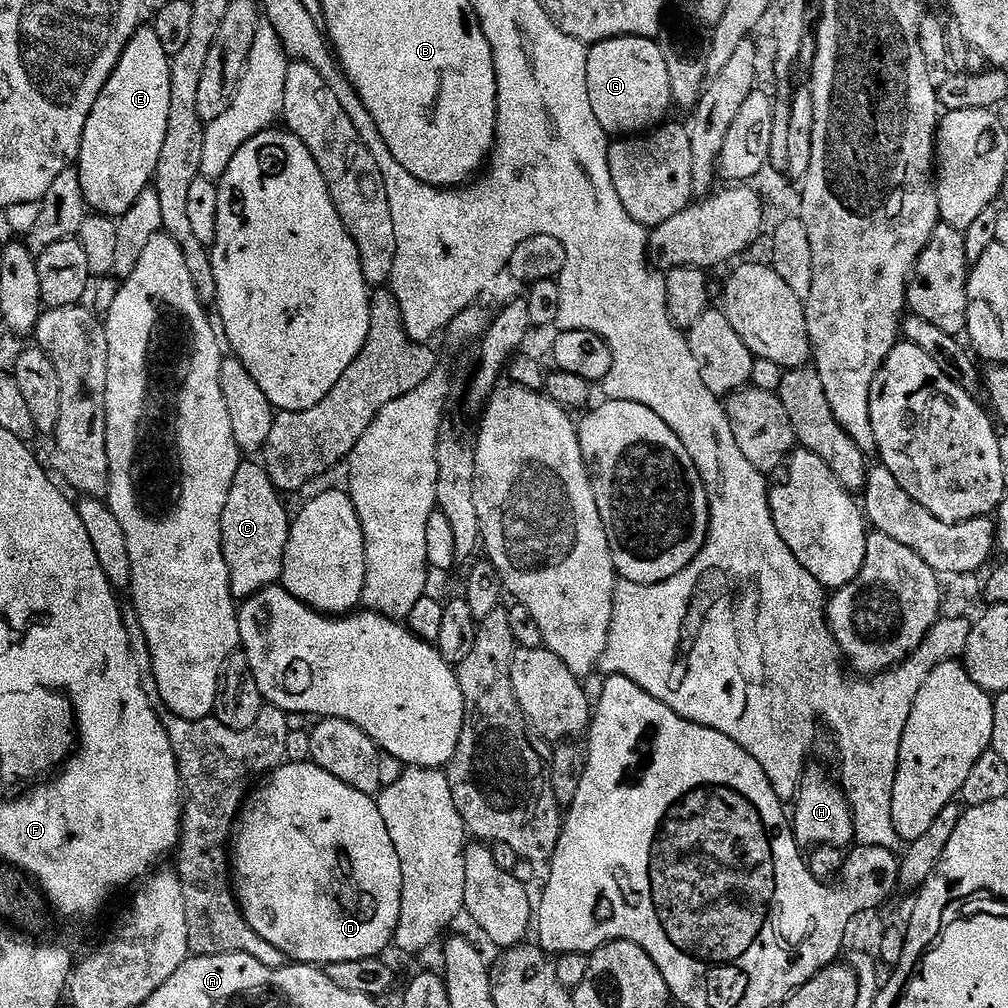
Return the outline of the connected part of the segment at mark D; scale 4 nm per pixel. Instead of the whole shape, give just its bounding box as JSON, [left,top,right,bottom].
[230,762,404,966]

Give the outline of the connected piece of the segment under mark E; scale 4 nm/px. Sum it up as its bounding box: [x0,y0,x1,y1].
[78,27,171,218]

